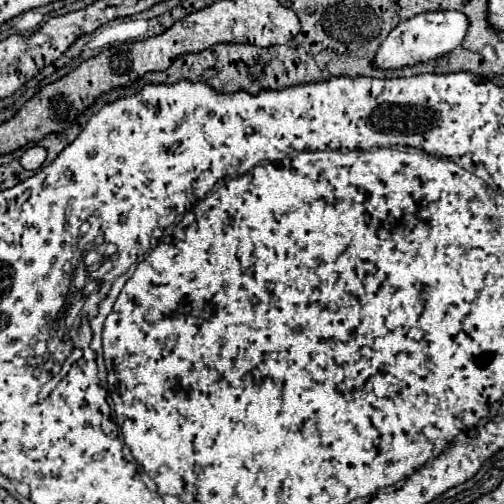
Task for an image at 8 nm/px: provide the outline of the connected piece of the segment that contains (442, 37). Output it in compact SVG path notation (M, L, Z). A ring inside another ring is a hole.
M430 11L422 13L420 17L412 17L402 21L398 27L390 31L390 35L384 39L376 53L376 67L394 69L394 67L406 67L420 61L432 61L436 57L442 57L456 49L468 31L468 17L460 11Z

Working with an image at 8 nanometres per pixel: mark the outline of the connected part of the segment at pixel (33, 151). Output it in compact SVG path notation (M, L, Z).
M34 145L34 147L30 147L30 149L22 155L20 163L22 163L22 167L24 167L24 169L36 171L36 169L40 169L40 165L44 163L44 159L46 159L46 151L44 151L42 147Z

